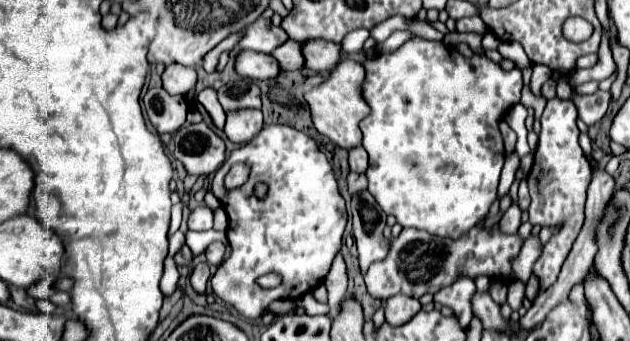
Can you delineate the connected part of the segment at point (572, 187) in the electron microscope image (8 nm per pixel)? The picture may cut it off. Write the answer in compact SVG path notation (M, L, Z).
M551 98L547 100L547 108L541 118L541 134L539 146L535 152L535 164L529 172L529 190L531 190L531 204L529 204L529 222L539 226L555 226L563 224L559 234L553 236L545 248L541 258L535 262L533 272L541 280L541 290L549 288L563 266L581 226L583 226L583 204L585 192L589 186L591 166L579 146L579 128L577 128L577 108L571 100Z

